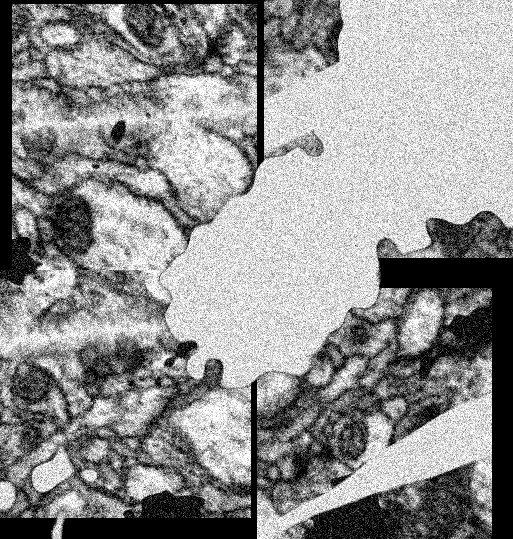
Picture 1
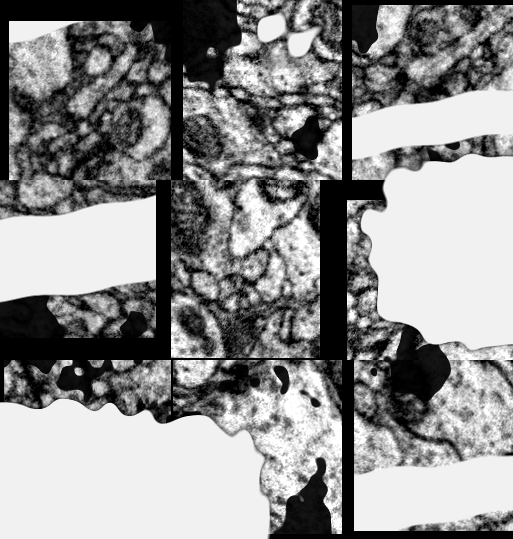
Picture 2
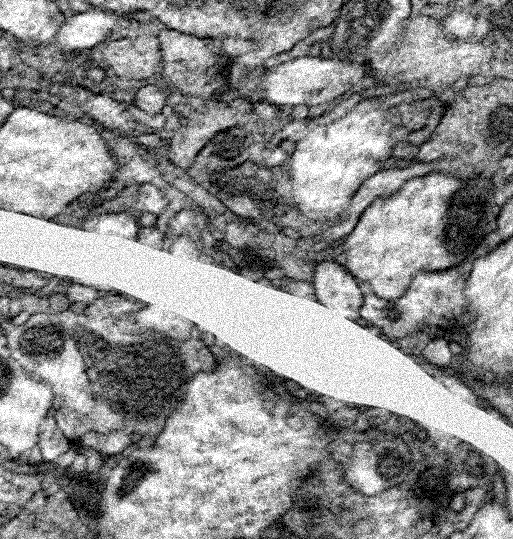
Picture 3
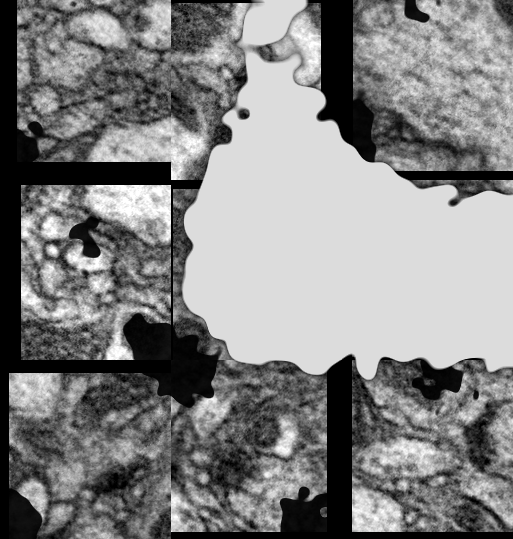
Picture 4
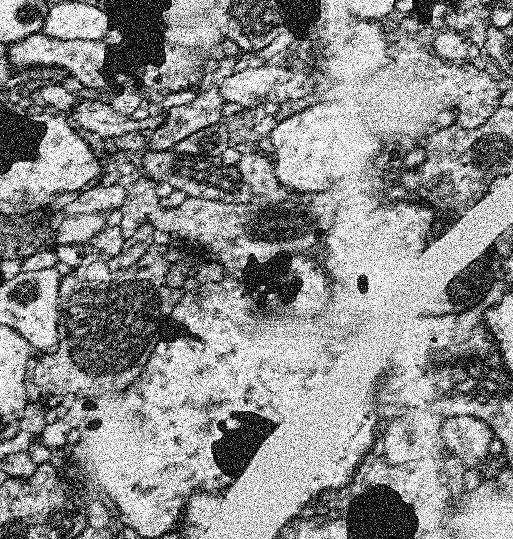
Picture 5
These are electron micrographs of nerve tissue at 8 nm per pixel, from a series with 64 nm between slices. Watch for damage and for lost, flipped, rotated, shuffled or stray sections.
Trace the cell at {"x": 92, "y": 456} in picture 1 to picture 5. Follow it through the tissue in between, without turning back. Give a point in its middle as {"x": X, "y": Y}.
{"x": 95, "y": 200}

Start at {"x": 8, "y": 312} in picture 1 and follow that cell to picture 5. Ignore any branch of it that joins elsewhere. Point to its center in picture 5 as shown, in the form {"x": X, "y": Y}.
{"x": 176, "y": 67}

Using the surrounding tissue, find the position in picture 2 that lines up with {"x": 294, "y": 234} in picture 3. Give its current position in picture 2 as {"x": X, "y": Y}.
{"x": 402, "y": 60}

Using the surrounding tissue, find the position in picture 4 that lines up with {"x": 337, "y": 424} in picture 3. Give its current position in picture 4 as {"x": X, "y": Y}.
{"x": 316, "y": 383}

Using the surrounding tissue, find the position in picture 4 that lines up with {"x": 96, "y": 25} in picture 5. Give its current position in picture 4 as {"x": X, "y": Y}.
{"x": 74, "y": 29}

